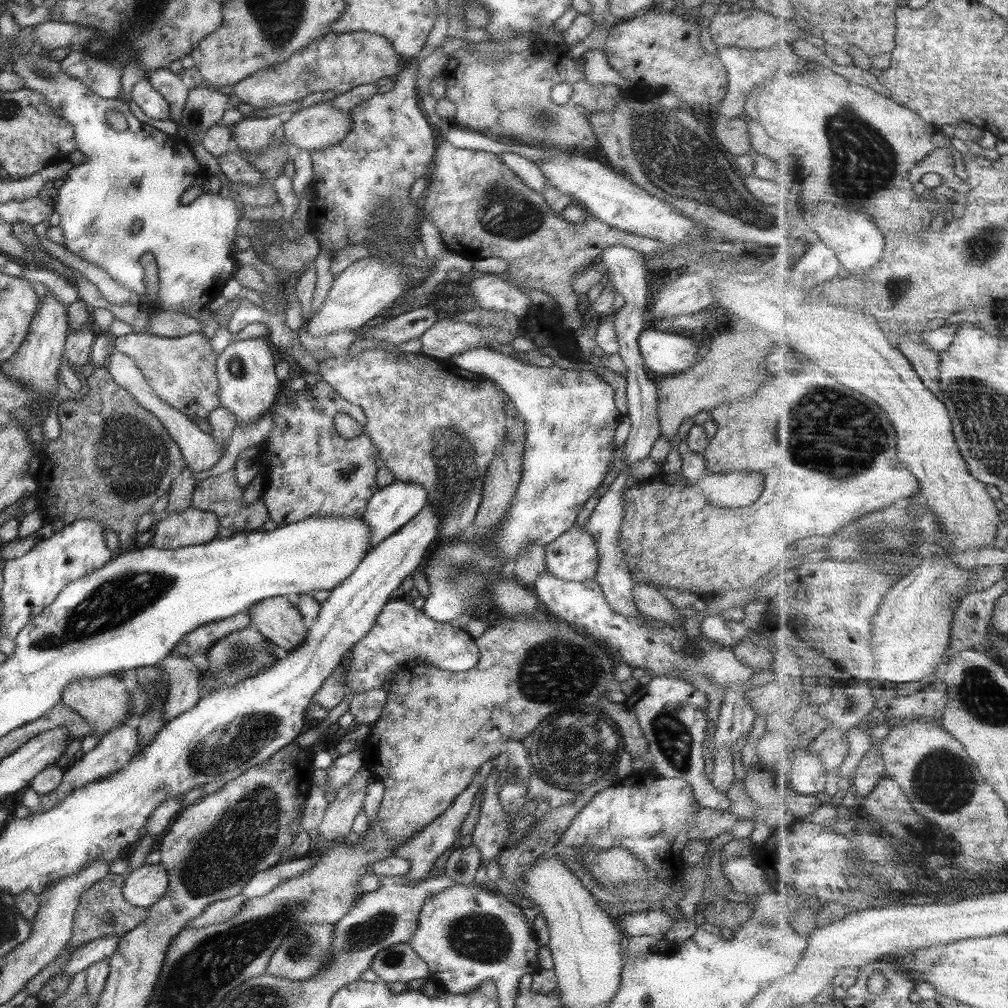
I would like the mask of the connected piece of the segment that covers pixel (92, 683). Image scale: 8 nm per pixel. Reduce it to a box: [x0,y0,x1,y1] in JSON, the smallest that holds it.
[59,675,131,736]

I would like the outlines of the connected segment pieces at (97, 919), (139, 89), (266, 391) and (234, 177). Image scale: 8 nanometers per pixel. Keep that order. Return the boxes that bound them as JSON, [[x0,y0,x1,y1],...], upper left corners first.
[[24,873,148,996],[130,78,168,119],[215,337,281,425],[217,152,265,187]]

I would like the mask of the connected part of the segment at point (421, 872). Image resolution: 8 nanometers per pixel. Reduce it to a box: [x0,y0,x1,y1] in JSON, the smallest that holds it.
[392,810,467,883]

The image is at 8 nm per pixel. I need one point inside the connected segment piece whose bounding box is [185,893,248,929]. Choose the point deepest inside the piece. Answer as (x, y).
(221, 910)

